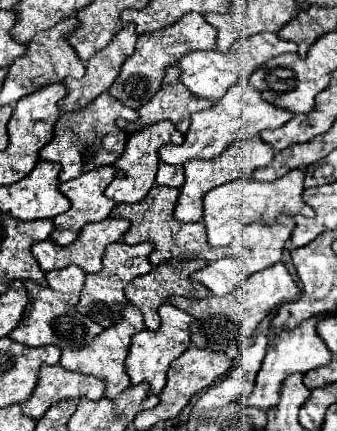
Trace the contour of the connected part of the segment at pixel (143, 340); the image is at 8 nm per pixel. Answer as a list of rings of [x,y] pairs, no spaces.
[[[163,304],[159,308],[159,316],[161,316],[161,326],[159,330],[141,330],[133,336],[131,346],[129,346],[129,354],[125,360],[125,370],[131,378],[131,384],[141,384],[141,382],[149,382],[151,386],[151,394],[159,394],[167,382],[167,370],[171,366],[171,362],[181,356],[191,340],[189,340],[189,326],[193,322],[193,318],[189,314],[185,314],[183,310],[171,306],[171,304]]]

